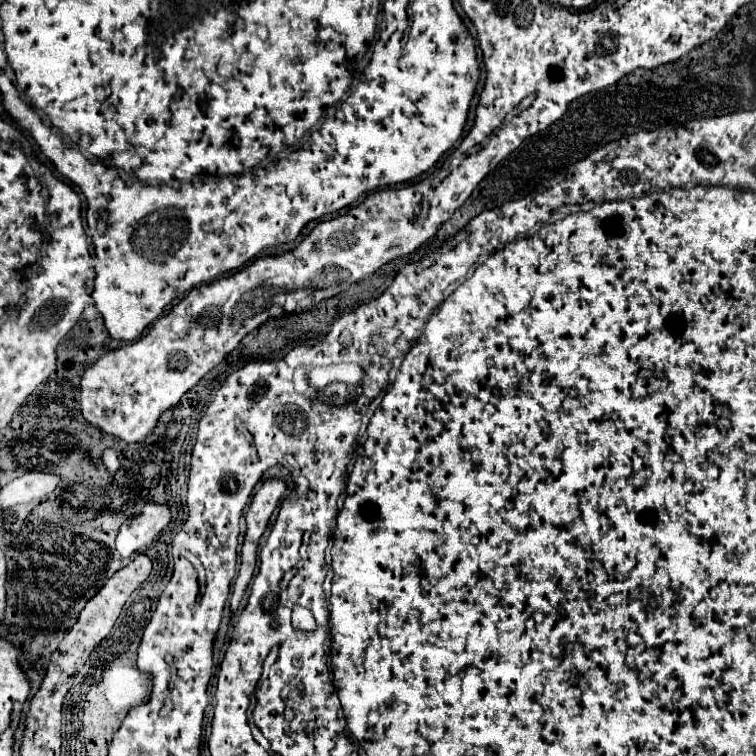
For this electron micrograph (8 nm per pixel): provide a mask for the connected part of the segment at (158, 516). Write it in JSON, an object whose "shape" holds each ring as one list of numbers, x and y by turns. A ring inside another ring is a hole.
{"shape":[[144,505,140,515,130,517,122,523,116,537,116,551,122,555,122,559,134,557,162,533,170,519,172,517,168,505]]}

